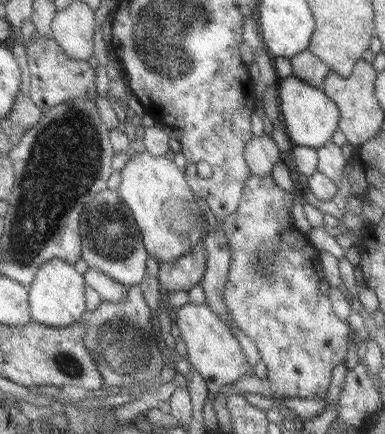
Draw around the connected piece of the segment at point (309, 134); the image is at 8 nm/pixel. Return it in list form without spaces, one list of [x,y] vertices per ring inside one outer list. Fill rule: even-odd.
[[[292,75],[277,78],[275,88],[281,127],[291,145],[317,150],[331,140],[338,127],[338,110],[319,87],[310,86]]]

